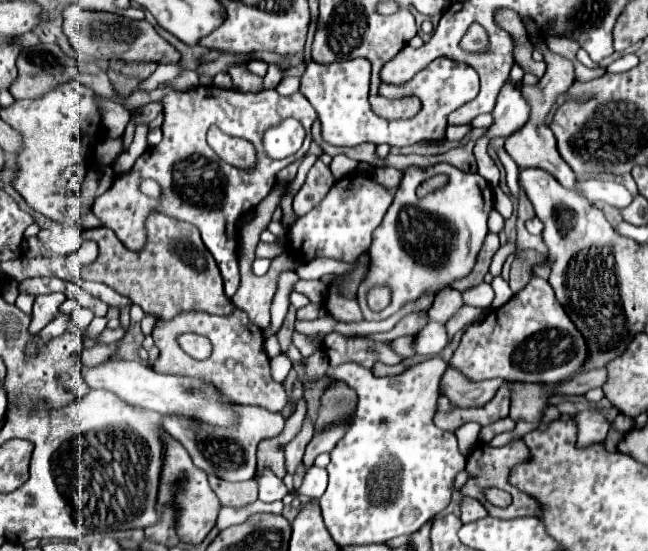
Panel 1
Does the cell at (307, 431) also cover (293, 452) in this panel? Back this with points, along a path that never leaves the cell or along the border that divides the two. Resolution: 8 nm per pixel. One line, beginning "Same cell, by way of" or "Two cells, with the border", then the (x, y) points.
Same cell, by way of (296, 441)

